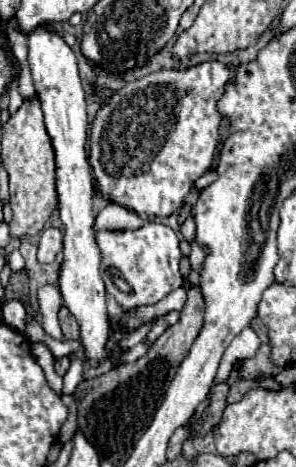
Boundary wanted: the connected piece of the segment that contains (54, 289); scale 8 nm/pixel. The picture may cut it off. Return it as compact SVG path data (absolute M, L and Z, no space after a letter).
M59 282L55 284L45 284L37 290L37 300L39 300L39 312L43 316L43 330L45 334L53 336L55 340L65 340L57 322L57 312L63 306L63 298L59 292Z

